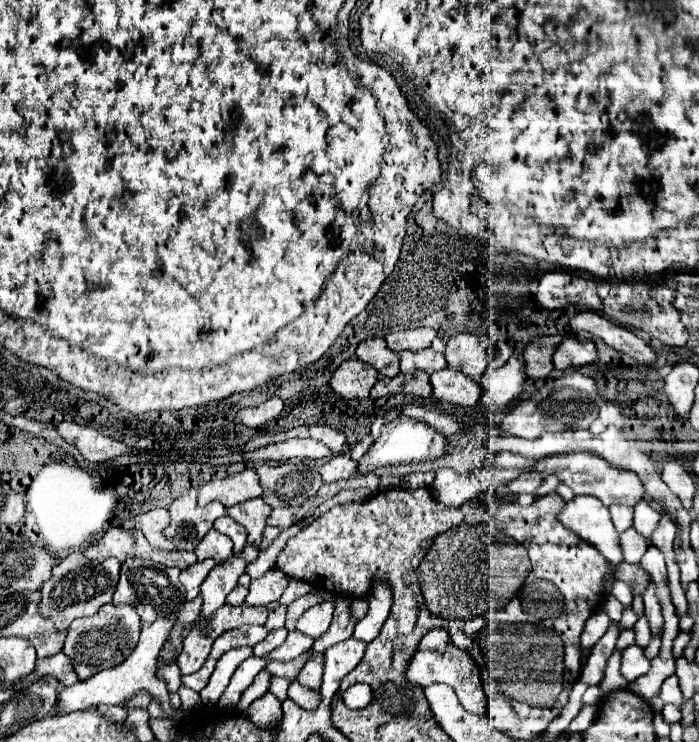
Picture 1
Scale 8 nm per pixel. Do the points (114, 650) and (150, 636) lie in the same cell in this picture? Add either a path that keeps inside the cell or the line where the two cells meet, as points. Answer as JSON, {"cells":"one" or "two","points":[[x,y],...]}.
{"cells":"two","points":[[79,681],[87,680],[94,676],[94,674],[113,668],[126,660],[137,646],[142,624]]}

